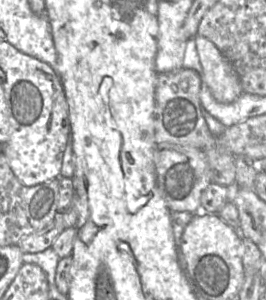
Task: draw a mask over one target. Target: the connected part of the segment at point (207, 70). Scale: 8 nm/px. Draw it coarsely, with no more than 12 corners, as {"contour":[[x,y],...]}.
{"contour":[[206,37],[194,39],[203,84],[217,102],[243,89],[232,63]]}

